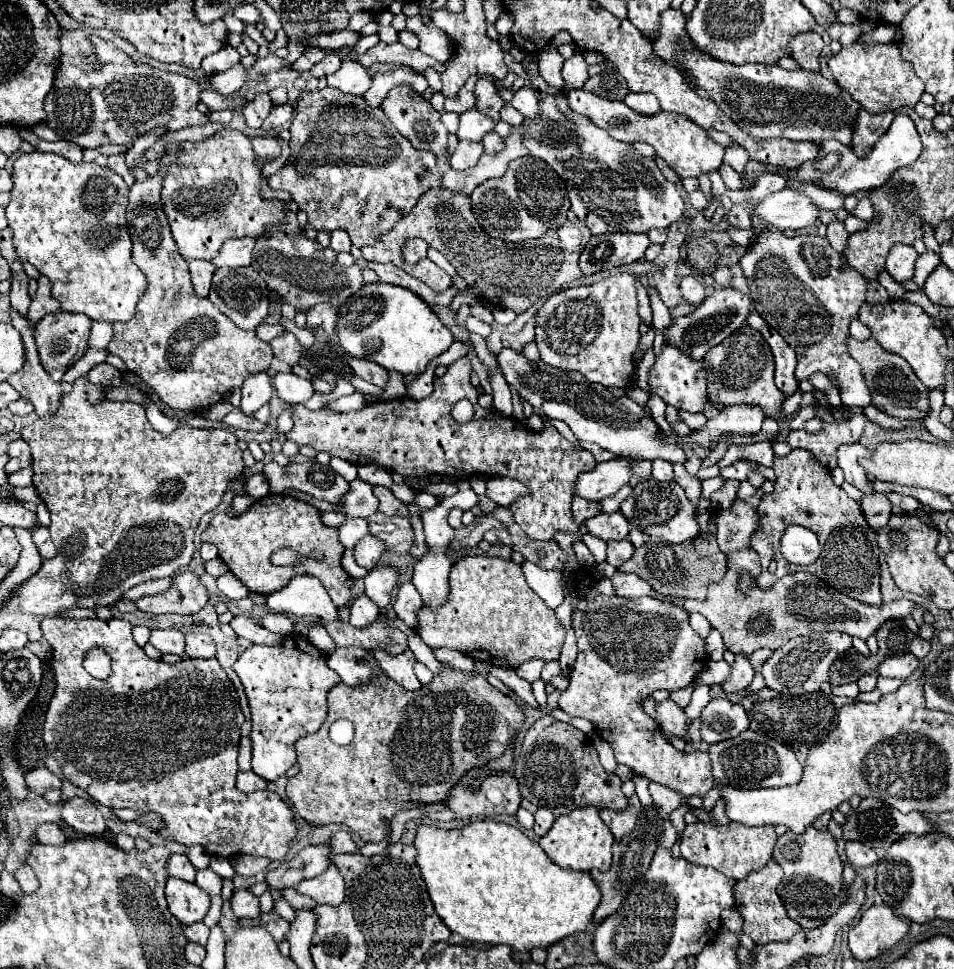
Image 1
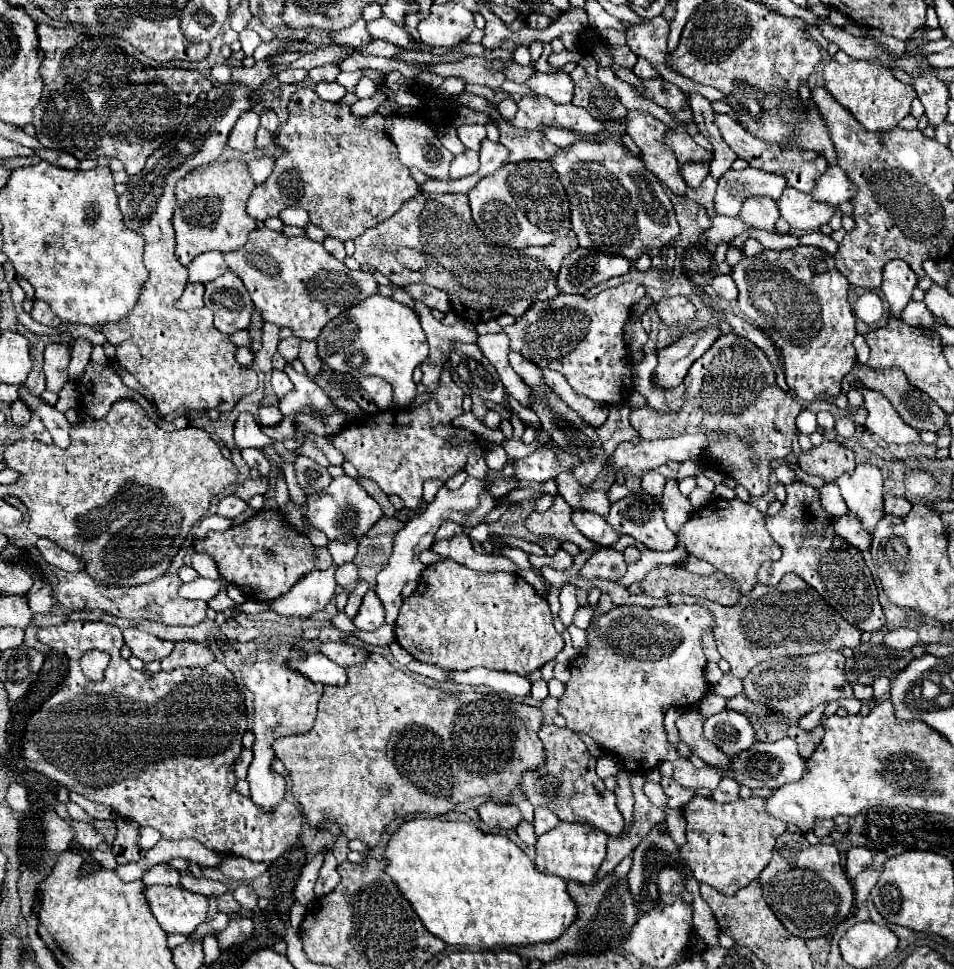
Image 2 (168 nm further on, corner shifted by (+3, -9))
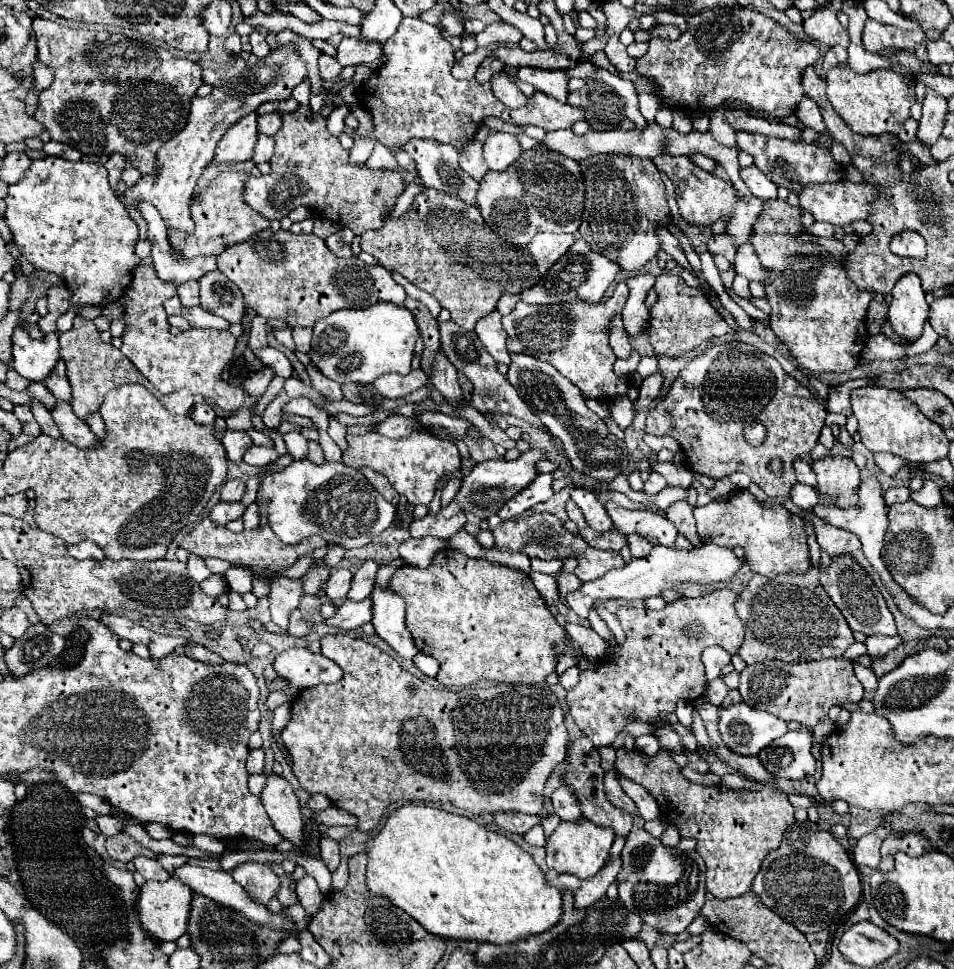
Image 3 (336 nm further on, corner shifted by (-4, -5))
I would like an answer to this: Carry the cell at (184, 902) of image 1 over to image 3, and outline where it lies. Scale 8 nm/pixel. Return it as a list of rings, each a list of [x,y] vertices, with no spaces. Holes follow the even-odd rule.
[[[169,878],[165,882],[145,882],[141,886],[141,894],[139,894],[141,922],[161,942],[177,940],[187,932],[191,900],[193,900],[193,890],[189,886],[183,886],[183,882],[179,882],[175,878]]]

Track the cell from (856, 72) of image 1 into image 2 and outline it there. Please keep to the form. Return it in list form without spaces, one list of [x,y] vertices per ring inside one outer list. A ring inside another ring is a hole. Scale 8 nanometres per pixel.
[[[834,60],[824,68],[824,88],[830,96],[842,104],[866,130],[892,130],[902,118],[910,114],[910,102],[916,98],[914,88],[900,82],[890,70],[880,70],[880,66],[868,66],[868,62],[850,62],[846,66]]]

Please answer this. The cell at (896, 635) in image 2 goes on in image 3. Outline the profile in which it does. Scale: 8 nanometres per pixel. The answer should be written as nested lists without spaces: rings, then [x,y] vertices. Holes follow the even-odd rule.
[[[869,636],[865,646],[869,656],[885,656],[889,650],[895,650],[897,646],[903,644],[903,638],[897,636]]]

